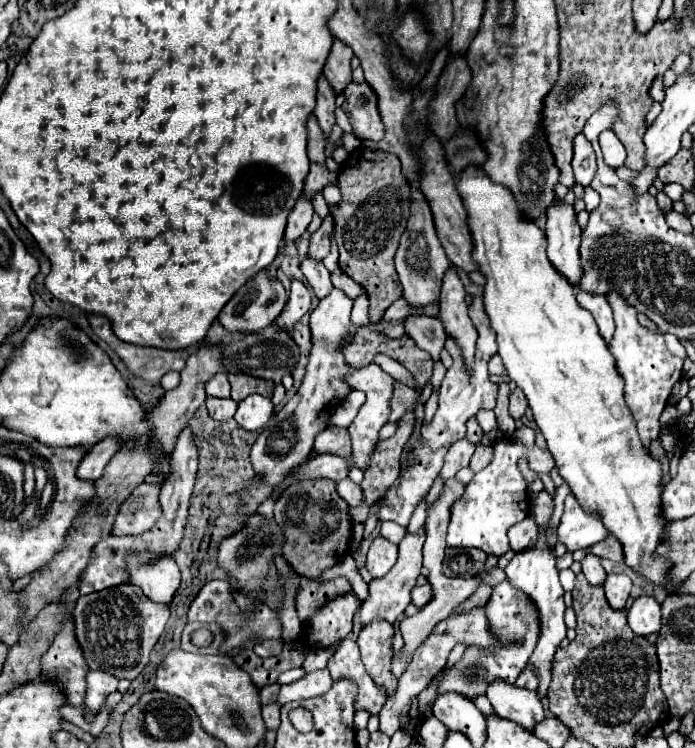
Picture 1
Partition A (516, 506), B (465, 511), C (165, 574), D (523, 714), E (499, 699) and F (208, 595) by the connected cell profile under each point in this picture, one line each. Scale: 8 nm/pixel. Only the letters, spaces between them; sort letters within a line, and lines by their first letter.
A B
C
D E
F

